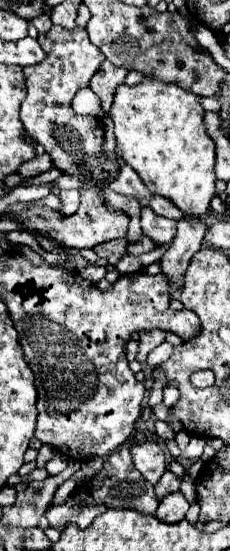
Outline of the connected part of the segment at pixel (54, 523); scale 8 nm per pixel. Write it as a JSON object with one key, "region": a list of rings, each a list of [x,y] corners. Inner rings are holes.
{"region":[[[120,449],[120,451],[114,451],[112,455],[108,455],[102,471],[96,477],[92,477],[90,481],[76,487],[66,503],[50,507],[46,511],[46,519],[48,519],[50,527],[56,527],[60,531],[68,523],[88,527],[92,523],[92,519],[98,517],[100,513],[104,513],[108,507],[138,509],[140,513],[154,513],[158,507],[158,499],[154,495],[154,485],[148,485],[148,481],[144,481],[144,477],[140,477],[140,471],[134,469],[132,455],[128,449]]]}

